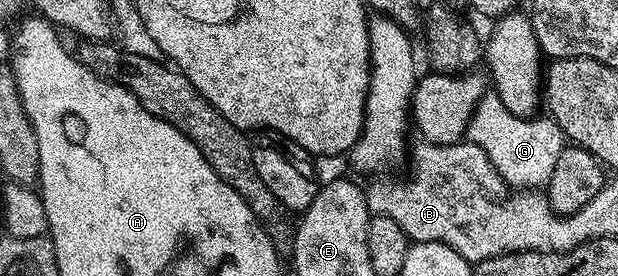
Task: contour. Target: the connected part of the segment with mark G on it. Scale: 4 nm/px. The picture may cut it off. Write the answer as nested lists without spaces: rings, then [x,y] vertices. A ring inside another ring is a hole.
[[[487,92],[481,96],[469,120],[467,141],[486,152],[509,187],[514,188],[518,182],[532,182],[536,188],[547,187],[554,172],[554,164],[558,164],[558,156],[565,148],[566,139],[560,125],[552,121],[551,117],[538,117],[519,118],[502,104],[495,92]]]

